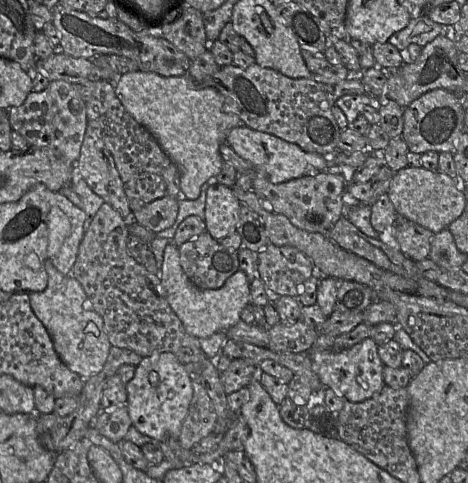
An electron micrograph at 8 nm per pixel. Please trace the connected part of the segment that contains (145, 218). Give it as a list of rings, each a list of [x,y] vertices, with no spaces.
[[[166,196],[155,199],[134,211],[133,220],[154,233],[158,233],[174,224],[177,213],[177,199]]]

